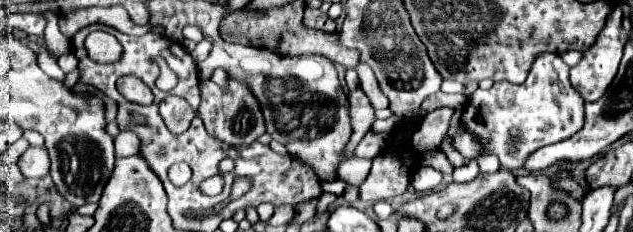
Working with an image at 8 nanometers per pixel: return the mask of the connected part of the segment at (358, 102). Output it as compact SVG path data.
M347 69L347 75L345 75L345 81L347 81L347 103L349 103L349 113L351 113L351 127L353 127L353 135L351 135L351 141L347 143L347 159L351 159L355 155L355 147L359 145L359 141L363 139L363 135L369 131L371 123L373 123L373 107L369 105L365 93L359 89L359 79L357 79L357 73L355 69Z

